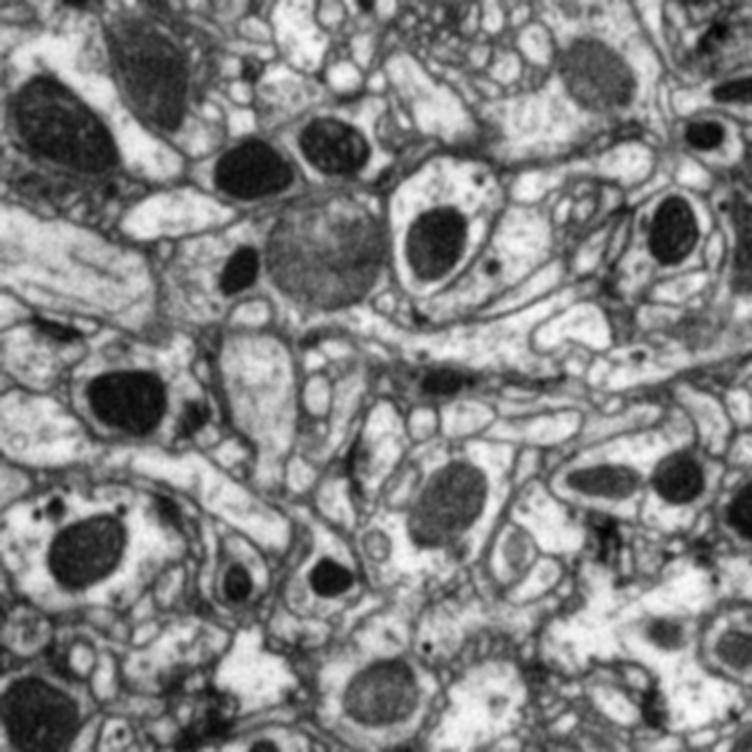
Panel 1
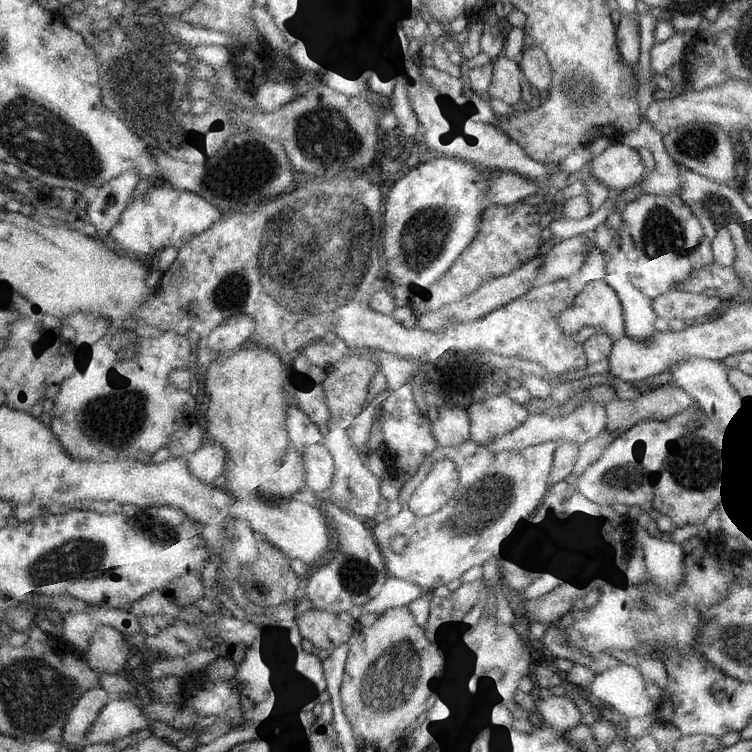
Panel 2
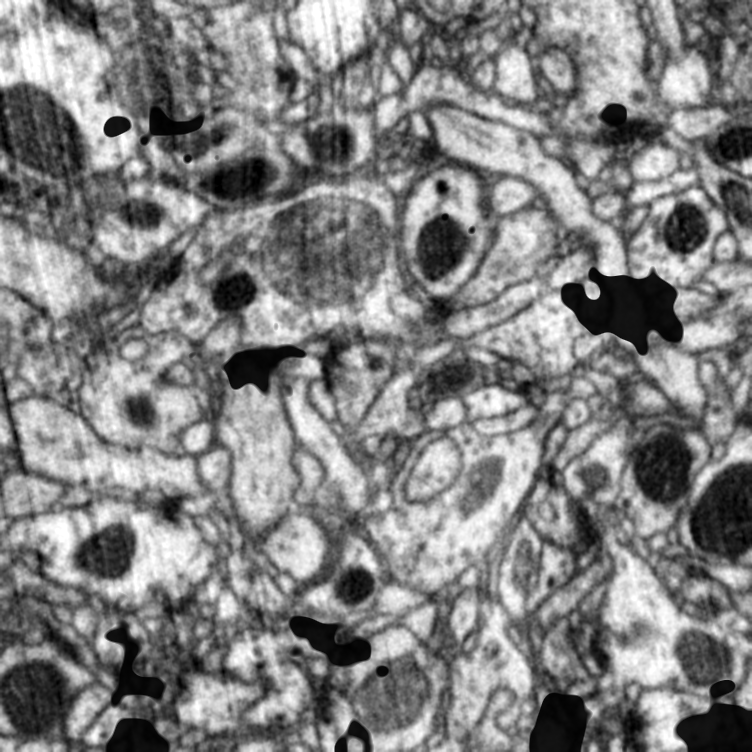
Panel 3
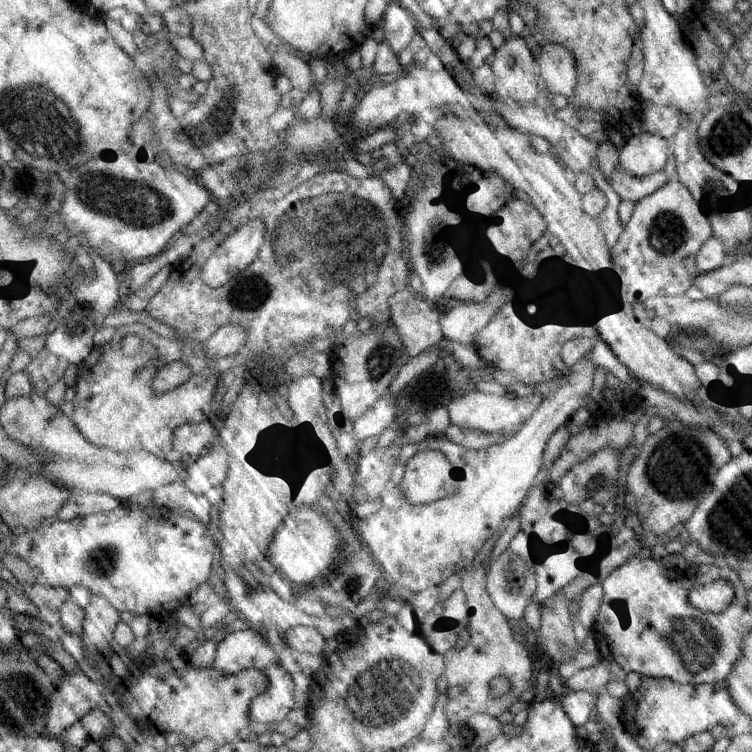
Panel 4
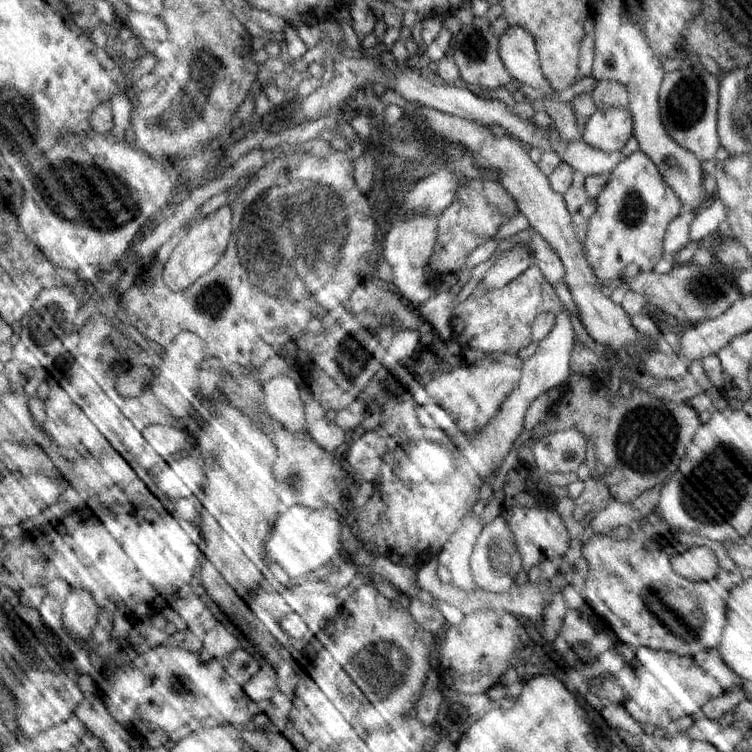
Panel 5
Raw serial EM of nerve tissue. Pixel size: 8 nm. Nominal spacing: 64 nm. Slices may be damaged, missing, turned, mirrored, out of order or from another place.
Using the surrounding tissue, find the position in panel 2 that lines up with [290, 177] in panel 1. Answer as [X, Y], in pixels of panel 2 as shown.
[287, 174]

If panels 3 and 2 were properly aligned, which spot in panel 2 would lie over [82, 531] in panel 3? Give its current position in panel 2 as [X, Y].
[44, 548]

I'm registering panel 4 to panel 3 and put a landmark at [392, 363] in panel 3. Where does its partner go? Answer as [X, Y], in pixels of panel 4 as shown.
[391, 364]

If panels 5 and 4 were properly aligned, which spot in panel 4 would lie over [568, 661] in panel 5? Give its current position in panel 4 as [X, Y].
[571, 687]

